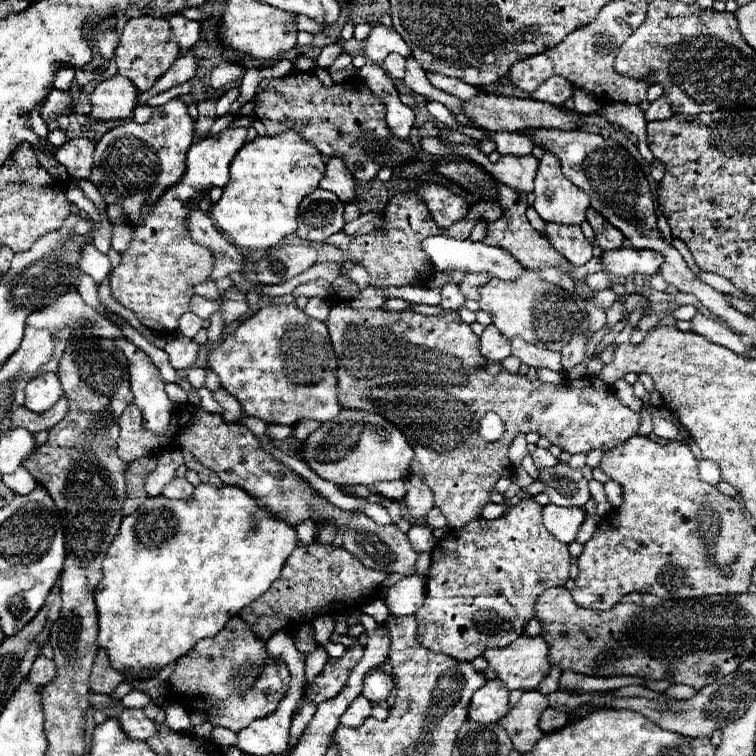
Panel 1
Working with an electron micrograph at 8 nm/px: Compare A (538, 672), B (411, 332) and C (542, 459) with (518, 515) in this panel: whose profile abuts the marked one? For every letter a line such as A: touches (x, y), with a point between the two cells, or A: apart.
A: touches (503, 647)
B: touches (465, 524)
C: apart

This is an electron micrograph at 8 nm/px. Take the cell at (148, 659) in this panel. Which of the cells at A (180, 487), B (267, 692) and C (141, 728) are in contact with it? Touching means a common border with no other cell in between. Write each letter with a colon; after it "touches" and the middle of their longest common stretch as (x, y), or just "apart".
A: touches (179, 498)
B: touches (208, 637)
C: apart

